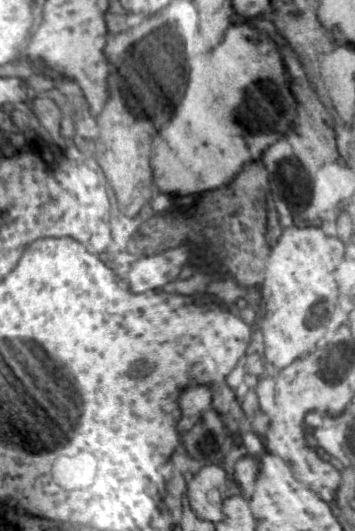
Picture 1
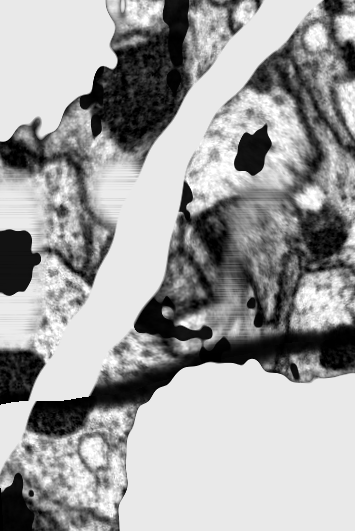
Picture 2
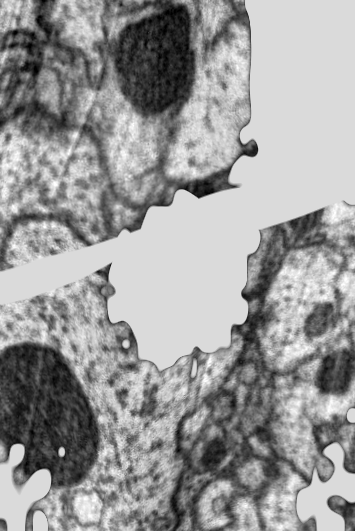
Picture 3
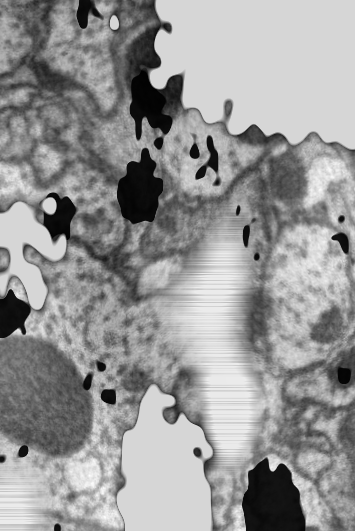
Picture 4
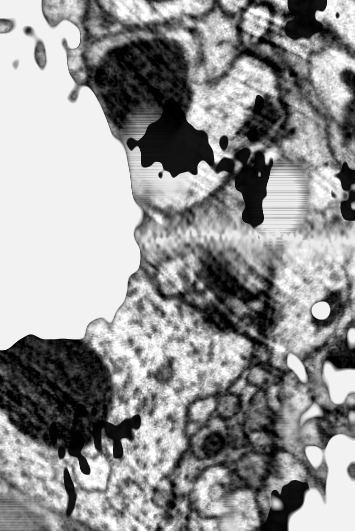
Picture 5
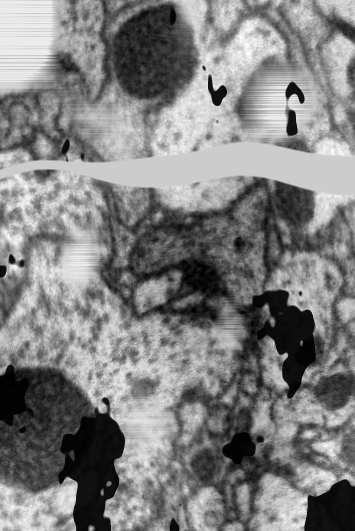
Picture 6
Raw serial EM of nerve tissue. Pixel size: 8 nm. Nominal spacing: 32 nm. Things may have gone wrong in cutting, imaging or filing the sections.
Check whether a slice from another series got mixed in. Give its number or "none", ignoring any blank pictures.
none

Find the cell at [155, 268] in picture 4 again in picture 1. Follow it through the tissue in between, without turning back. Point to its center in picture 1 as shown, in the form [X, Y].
[151, 273]

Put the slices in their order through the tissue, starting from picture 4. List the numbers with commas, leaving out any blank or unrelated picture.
4, 6, 1, 5, 3, 2

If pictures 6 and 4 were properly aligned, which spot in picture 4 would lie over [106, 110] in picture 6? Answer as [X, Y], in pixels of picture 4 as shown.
[120, 125]

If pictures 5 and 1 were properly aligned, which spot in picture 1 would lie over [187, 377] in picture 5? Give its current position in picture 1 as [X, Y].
[170, 367]

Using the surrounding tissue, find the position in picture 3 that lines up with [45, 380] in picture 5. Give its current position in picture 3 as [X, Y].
[41, 404]

